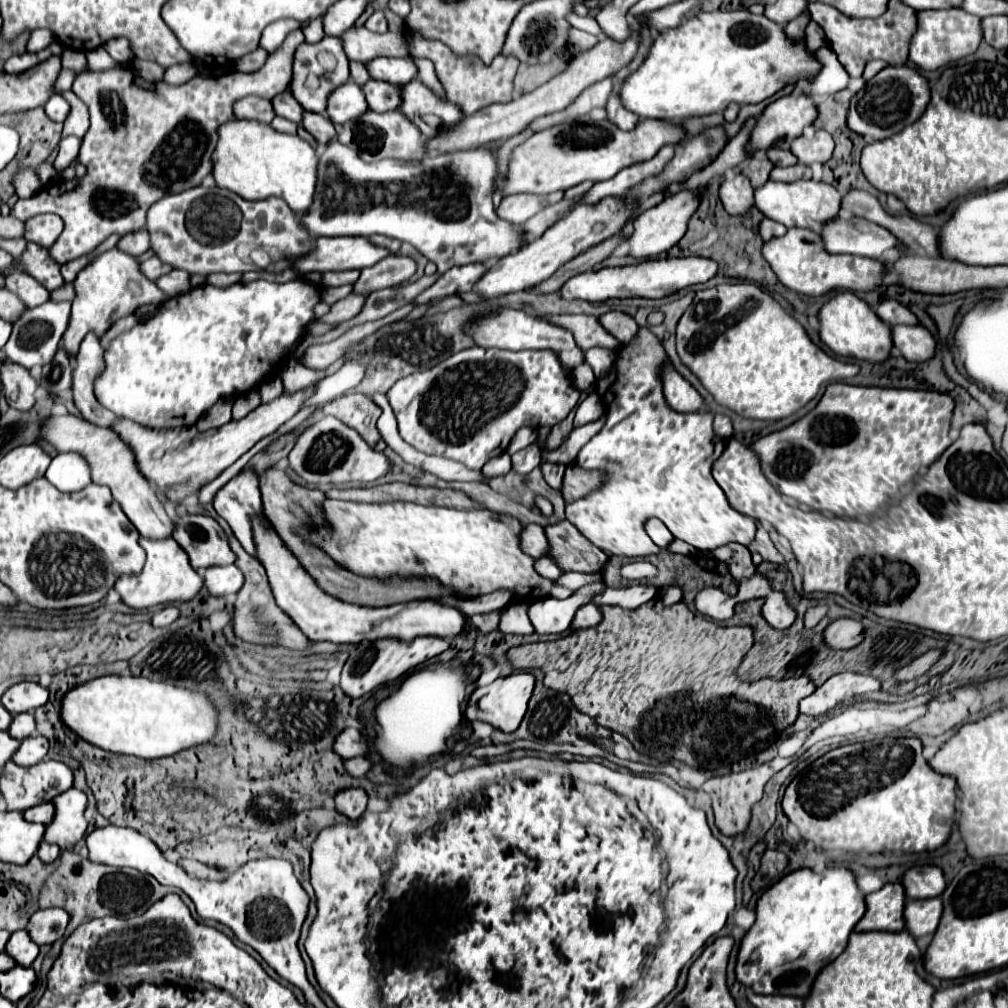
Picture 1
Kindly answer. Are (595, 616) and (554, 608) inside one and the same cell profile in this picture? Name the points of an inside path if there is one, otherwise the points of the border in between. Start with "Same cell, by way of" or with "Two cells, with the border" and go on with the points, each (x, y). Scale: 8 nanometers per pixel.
Two cells, with the border (570, 628), (570, 625), (572, 624), (572, 621), (574, 620), (575, 614), (578, 611), (578, 609), (584, 607), (585, 604), (593, 602)

